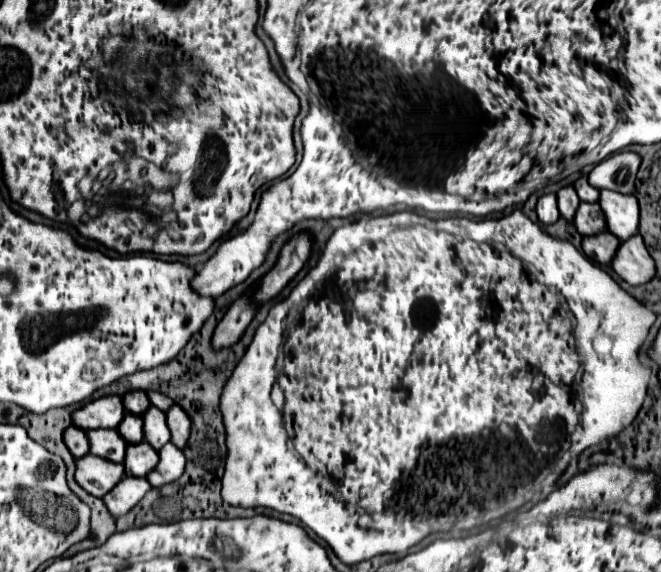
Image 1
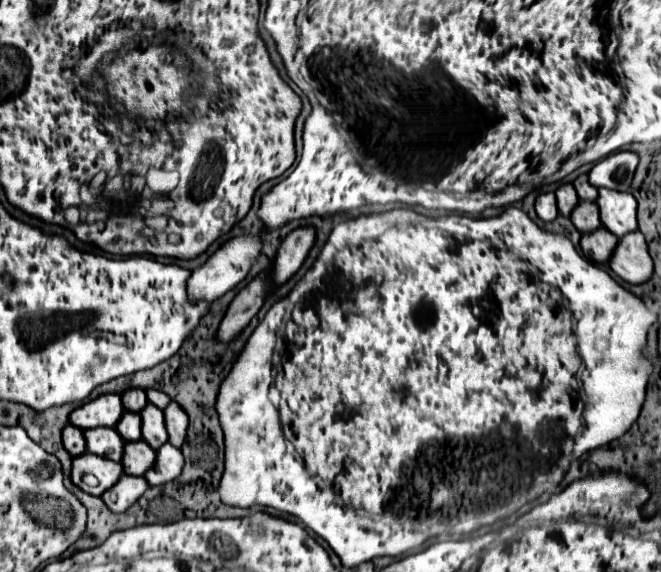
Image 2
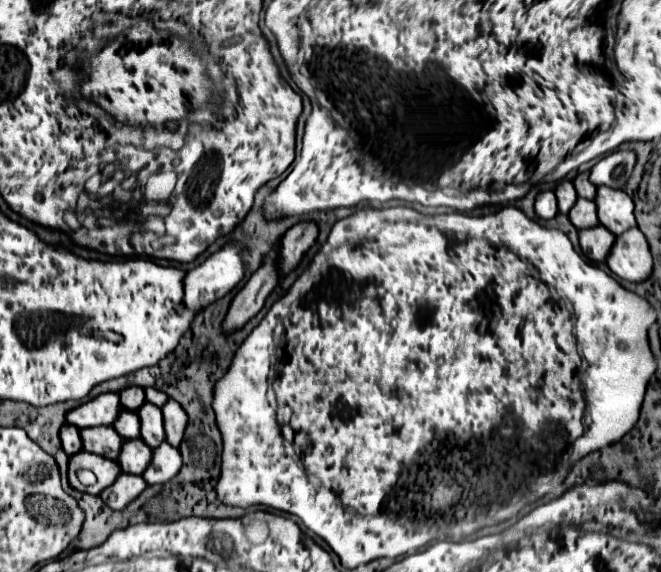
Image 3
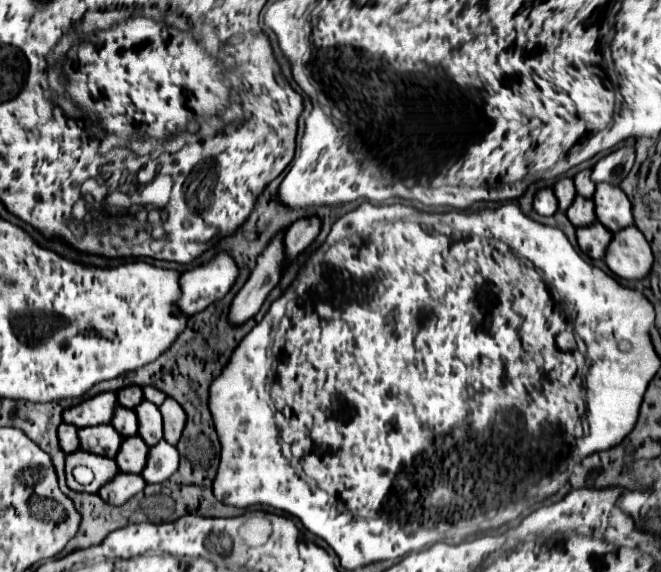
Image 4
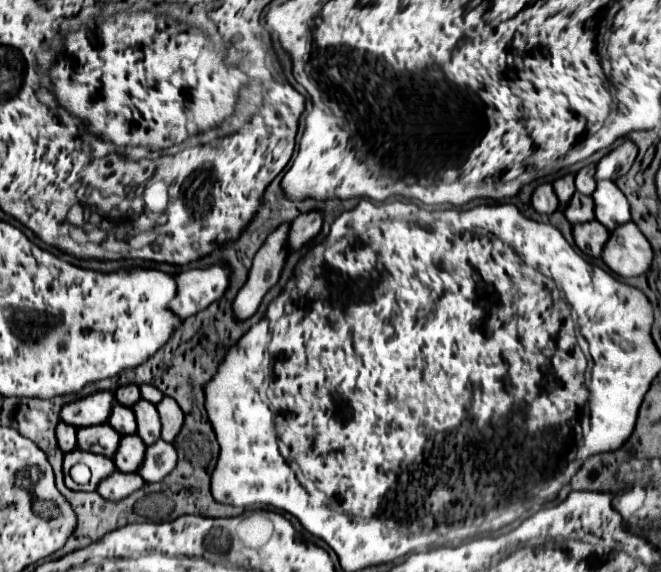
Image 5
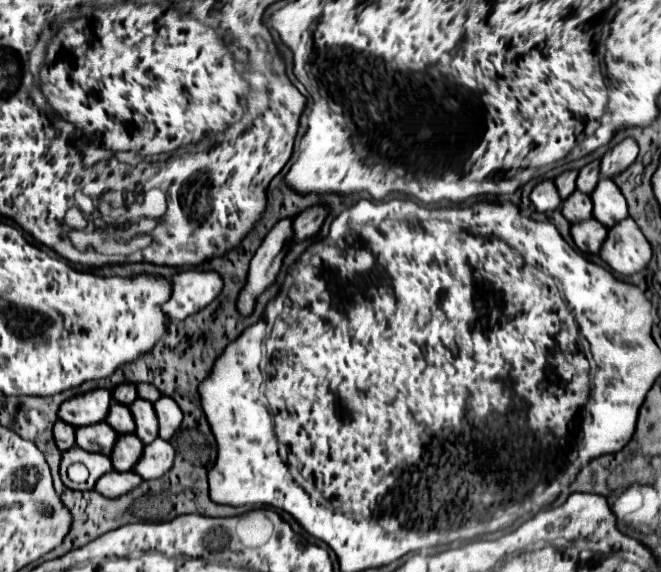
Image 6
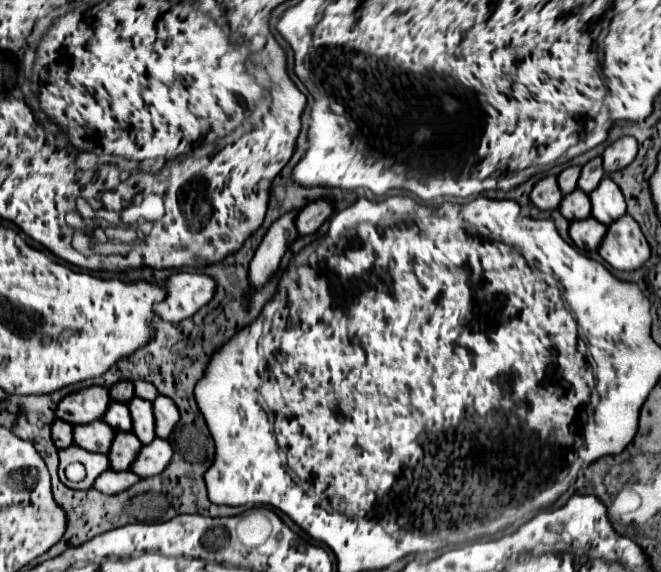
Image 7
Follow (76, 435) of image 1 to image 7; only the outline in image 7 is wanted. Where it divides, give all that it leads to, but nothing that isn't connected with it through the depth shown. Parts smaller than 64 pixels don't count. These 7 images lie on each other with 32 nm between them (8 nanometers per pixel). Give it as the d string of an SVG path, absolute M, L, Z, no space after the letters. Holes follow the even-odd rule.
M56 420L56 424L52 424L52 440L58 450L72 446L74 444L72 424L64 424L64 420Z

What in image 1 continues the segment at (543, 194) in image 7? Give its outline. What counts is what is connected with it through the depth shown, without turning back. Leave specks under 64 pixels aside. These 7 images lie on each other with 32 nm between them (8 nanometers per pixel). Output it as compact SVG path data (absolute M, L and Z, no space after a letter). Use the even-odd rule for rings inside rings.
M546 194L546 196L542 196L542 198L538 200L536 212L538 212L538 220L540 220L544 226L556 224L556 222L558 222L558 218L560 218L556 194Z

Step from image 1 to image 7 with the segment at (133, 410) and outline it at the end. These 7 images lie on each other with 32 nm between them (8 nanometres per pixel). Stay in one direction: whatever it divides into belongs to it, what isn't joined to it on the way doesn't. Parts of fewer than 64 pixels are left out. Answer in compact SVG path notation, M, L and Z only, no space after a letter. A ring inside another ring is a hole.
M118 382L116 386L110 388L110 396L116 402L124 402L128 404L134 398L134 384L132 382Z

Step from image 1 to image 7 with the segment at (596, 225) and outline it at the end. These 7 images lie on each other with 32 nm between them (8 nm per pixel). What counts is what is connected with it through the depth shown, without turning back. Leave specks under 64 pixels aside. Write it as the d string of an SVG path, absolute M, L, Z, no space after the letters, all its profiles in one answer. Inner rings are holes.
M576 188L572 194L564 196L564 200L560 204L560 212L568 222L576 222L576 220L584 220L584 218L592 216L592 204L590 204L588 194L584 194Z

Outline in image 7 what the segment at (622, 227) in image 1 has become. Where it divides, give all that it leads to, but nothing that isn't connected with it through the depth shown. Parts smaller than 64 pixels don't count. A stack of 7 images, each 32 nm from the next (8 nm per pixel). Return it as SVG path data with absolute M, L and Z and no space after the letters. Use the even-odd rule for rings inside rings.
M608 176L600 180L598 188L590 194L590 200L592 200L592 216L604 226L610 226L612 222L616 222L626 214L624 196Z

